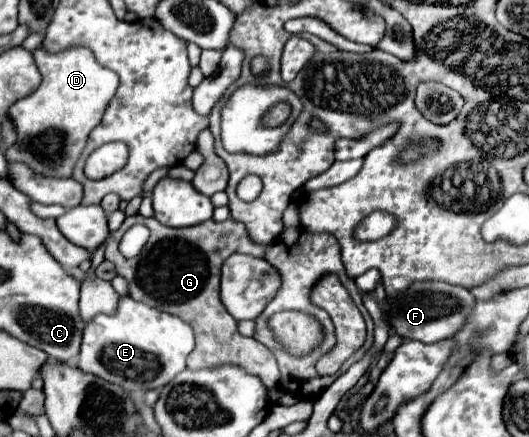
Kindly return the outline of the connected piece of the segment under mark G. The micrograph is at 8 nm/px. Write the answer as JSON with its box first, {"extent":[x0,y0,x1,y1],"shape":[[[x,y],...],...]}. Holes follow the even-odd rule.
{"extent":[106,215,280,389],"shape":[[[132,215],[126,217],[122,227],[110,233],[106,241],[106,259],[112,261],[116,265],[116,273],[126,279],[130,297],[164,313],[176,315],[194,329],[196,347],[188,357],[190,369],[234,363],[244,367],[248,373],[258,375],[268,389],[274,389],[280,377],[274,353],[270,353],[270,349],[266,349],[266,345],[258,343],[256,339],[242,337],[236,329],[236,319],[220,301],[220,267],[222,261],[234,253],[264,257],[264,245],[252,243],[248,239],[246,227],[234,219],[226,219],[222,223],[210,219],[194,227],[172,229],[158,223],[154,217],[146,219],[142,215]],[[132,223],[144,223],[150,229],[150,239],[138,257],[126,259],[118,251],[118,243]]]}

